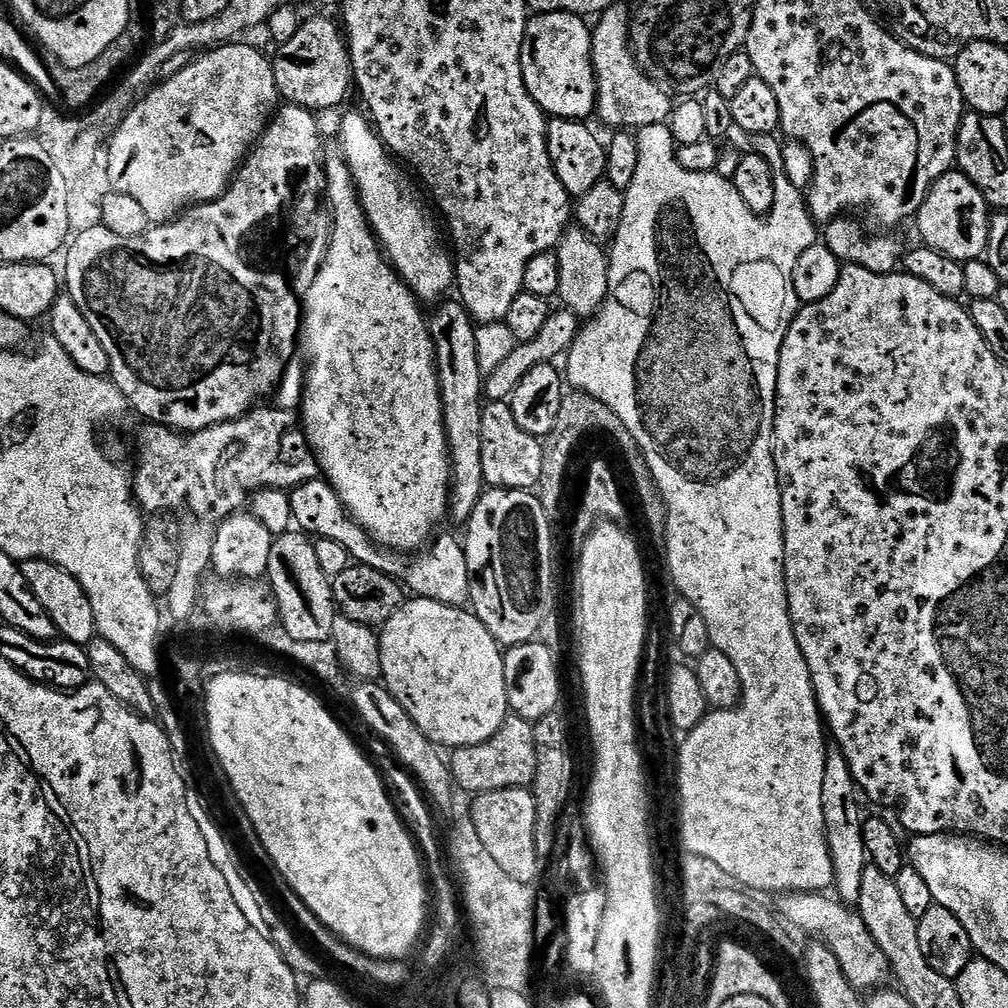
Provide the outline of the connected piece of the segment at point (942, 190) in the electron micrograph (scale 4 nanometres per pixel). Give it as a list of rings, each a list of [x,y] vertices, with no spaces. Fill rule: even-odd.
[[[949,170],[933,184],[920,211],[914,217],[914,225],[920,231],[925,245],[958,261],[981,259],[988,251],[989,197],[964,172]]]

